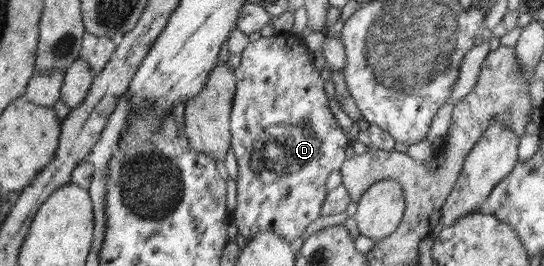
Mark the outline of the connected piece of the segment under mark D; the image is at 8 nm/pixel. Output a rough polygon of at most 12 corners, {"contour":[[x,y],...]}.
{"contour":[[261,37],[234,70],[232,224],[295,246],[351,142],[313,53]]}

